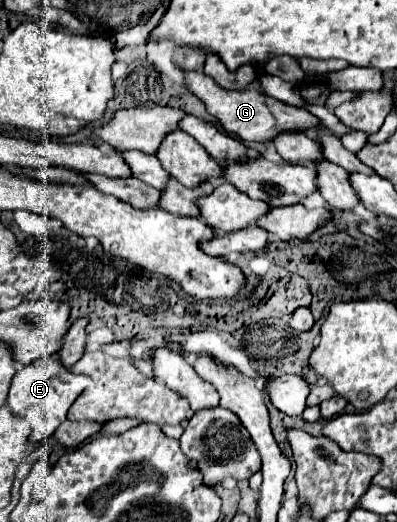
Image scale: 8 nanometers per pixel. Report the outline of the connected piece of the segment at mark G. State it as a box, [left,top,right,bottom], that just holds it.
[183,72,319,142]

